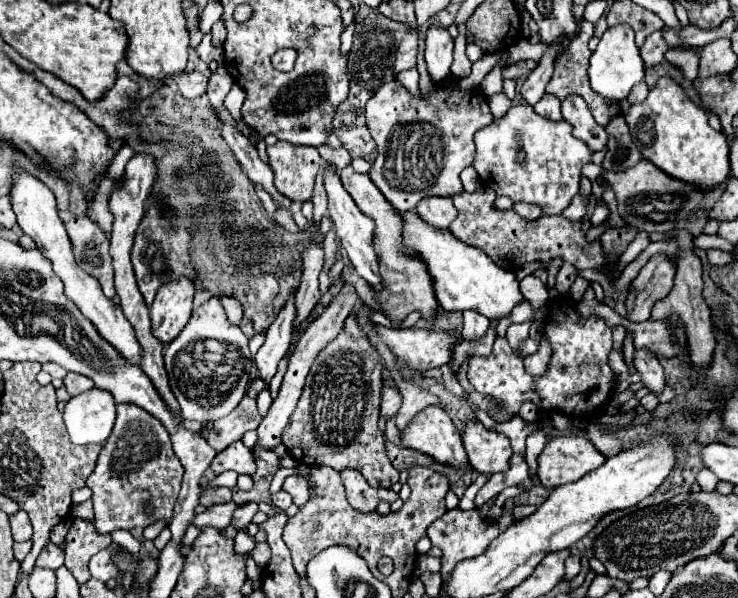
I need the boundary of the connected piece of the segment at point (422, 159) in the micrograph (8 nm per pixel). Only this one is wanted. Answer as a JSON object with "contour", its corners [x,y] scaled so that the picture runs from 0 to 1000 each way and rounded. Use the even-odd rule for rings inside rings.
{"contour":[[[614,125],[589,139],[589,145],[592,152],[576,162],[576,159],[557,159],[541,135],[530,135],[516,142],[514,156],[508,152],[508,159],[497,169],[497,186],[495,186],[497,212],[514,253],[500,296],[511,309],[511,316],[522,326],[522,333],[543,356],[562,349],[573,329],[581,329],[581,326],[614,329],[617,323],[622,323],[627,316],[622,289],[638,276],[638,256],[644,253],[641,226],[646,222],[646,216],[654,216],[668,202],[660,162],[649,149],[625,152],[622,132]],[[592,226],[600,226],[600,273],[598,273],[595,293],[592,293]]]}

